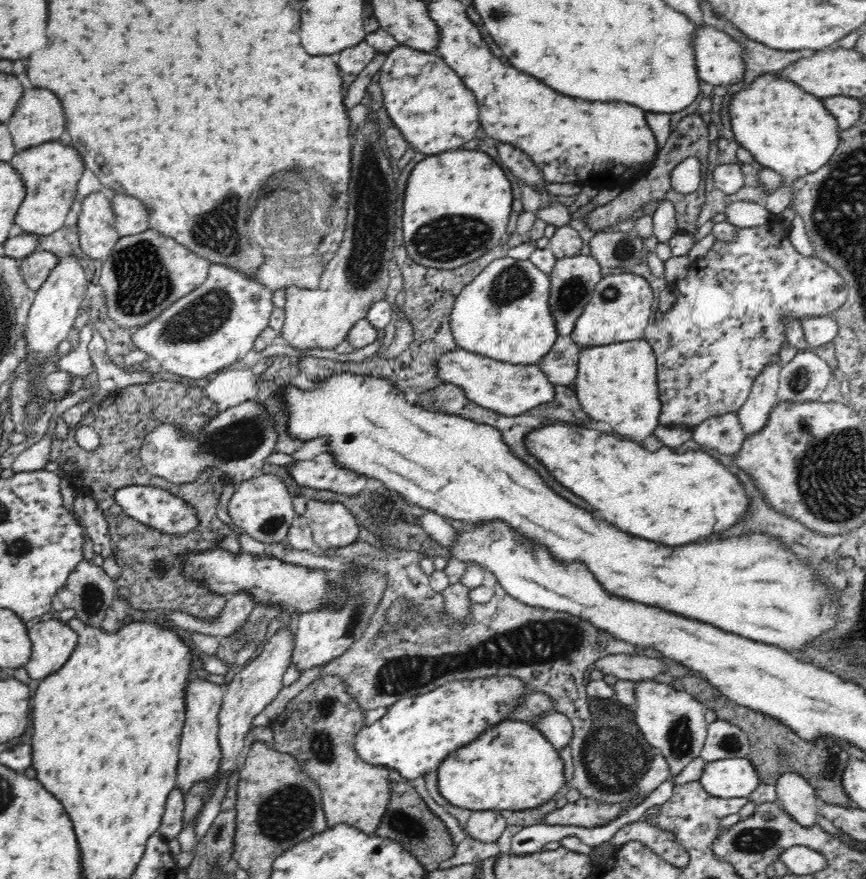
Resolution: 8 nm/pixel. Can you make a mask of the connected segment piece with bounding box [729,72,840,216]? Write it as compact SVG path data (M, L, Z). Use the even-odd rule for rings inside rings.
M770 72L757 76L753 82L750 82L746 88L742 88L729 104L732 130L738 146L746 148L752 153L755 161L762 167L771 168L783 176L783 184L772 195L767 195L764 202L764 208L768 209L773 215L778 216L784 209L790 207L792 199L792 184L798 182L806 175L818 171L828 164L831 156L839 148L840 128L836 117L828 111L822 100L816 96L805 92L805 90L790 83L788 80L779 77L778 72Z

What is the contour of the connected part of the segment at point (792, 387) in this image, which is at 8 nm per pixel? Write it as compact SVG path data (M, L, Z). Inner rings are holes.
M798 350L796 357L781 368L777 398L780 403L814 403L830 387L832 376L833 370L816 353Z

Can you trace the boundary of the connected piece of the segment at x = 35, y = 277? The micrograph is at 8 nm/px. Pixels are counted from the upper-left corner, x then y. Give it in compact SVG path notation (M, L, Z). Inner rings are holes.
M36 250L19 260L20 272L25 283L37 291L48 278L49 272L56 266L58 257L48 251Z

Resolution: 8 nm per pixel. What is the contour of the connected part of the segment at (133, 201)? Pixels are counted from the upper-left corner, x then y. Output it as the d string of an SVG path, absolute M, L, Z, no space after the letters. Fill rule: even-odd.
M116 193L111 199L114 211L114 224L120 237L140 234L149 228L148 209L133 196Z

